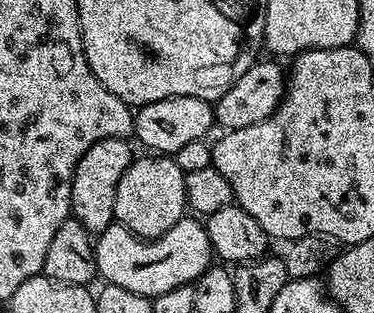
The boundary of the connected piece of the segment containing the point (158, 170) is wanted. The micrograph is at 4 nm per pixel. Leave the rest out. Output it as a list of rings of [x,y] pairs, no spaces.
[[[146,156],[150,158],[135,157],[130,166],[120,176],[120,184],[116,184],[116,204],[114,205],[114,222],[123,226],[126,230],[131,230],[135,238],[149,240],[164,236],[178,223],[187,213],[186,189],[184,180],[186,173],[174,163],[170,156]]]

